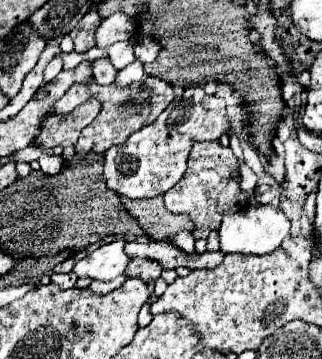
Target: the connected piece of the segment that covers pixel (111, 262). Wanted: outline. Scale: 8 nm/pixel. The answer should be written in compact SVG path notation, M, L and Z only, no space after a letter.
M114 240L110 244L98 246L86 258L76 262L74 272L78 274L78 278L90 276L92 280L102 280L102 282L114 280L116 276L124 274L130 262L130 256L124 252L124 244L126 240Z

